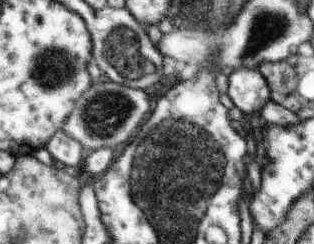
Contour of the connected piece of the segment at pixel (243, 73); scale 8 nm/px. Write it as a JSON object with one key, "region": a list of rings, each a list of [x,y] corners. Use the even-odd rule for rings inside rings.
{"region":[[[239,68],[228,75],[227,94],[247,118],[260,113],[271,101],[265,77],[251,68]]]}

